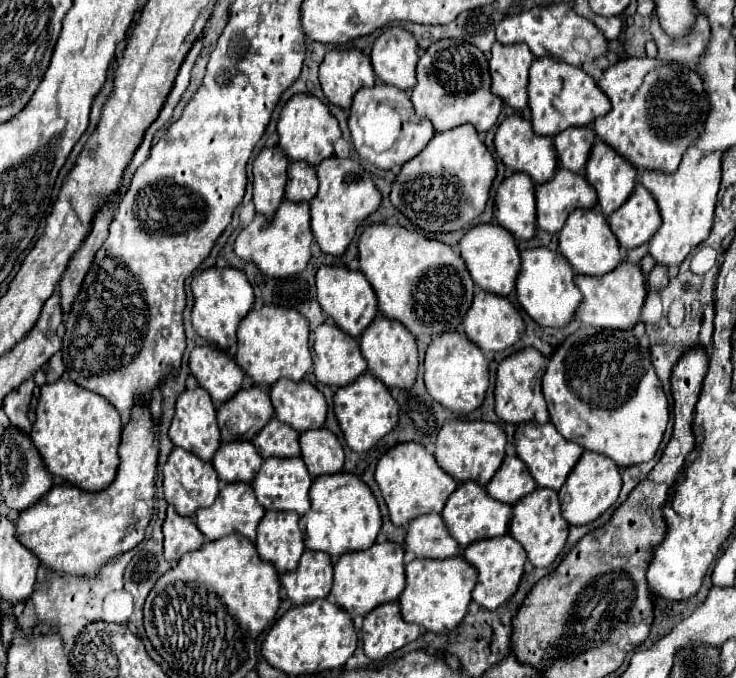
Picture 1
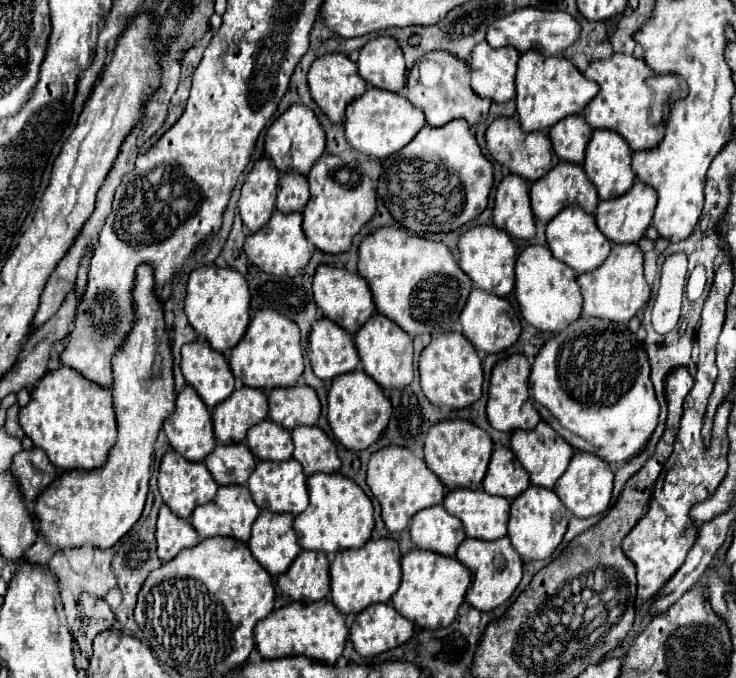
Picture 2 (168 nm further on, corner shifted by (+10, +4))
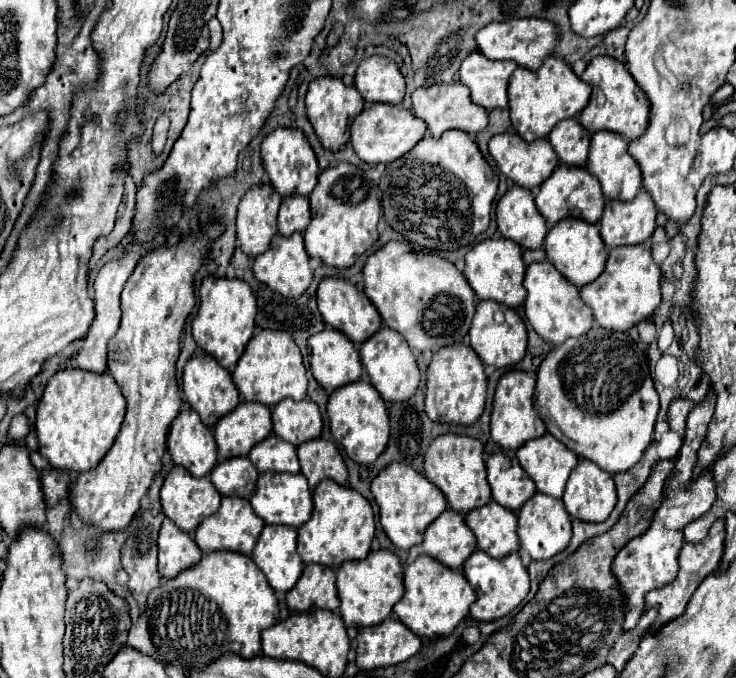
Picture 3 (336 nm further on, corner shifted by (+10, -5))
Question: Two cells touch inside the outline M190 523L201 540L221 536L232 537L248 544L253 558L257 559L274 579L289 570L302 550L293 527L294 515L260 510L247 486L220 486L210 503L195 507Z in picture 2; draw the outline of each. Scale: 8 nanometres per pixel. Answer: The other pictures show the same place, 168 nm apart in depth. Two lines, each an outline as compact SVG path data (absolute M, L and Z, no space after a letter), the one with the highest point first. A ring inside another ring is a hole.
M220 486L210 503L195 507L190 517L190 523L199 534L201 540L210 537L232 537L248 544L251 538L252 526L260 515L260 509L254 503L247 486Z
M260 510L253 523L249 550L274 579L286 573L301 553L293 524L294 515L266 510Z

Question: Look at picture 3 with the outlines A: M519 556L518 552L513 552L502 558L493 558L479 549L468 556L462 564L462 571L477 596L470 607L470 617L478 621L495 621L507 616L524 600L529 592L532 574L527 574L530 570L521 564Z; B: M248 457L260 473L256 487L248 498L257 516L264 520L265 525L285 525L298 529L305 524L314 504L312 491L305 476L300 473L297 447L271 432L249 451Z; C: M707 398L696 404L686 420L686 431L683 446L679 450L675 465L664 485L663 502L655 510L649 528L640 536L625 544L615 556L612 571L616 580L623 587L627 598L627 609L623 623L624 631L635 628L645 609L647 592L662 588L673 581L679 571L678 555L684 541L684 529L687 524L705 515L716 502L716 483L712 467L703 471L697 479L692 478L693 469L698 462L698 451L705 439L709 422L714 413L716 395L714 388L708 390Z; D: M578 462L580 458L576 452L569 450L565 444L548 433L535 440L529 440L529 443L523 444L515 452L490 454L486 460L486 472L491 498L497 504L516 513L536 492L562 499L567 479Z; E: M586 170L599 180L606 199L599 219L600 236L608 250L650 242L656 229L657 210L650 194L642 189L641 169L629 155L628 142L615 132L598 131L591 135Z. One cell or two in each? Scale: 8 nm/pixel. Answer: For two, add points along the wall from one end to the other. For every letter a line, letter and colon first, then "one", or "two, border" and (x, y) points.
A: one
B: two, border (260, 473), (262, 471), (299, 473)
C: one
D: two, border (515, 452), (518, 463), (534, 483), (536, 491)
E: two, border (641, 188), (631, 199), (609, 199), (606, 201)

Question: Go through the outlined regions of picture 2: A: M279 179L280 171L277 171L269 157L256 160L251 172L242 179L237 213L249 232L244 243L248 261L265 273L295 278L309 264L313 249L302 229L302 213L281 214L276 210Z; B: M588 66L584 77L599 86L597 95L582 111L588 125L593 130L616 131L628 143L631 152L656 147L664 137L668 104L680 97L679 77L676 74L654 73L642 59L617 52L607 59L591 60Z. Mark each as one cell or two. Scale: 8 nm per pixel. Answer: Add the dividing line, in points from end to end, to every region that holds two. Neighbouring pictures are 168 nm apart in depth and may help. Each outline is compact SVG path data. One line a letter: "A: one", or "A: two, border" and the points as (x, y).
A: two, border (275, 209), (263, 229), (249, 233)
B: one

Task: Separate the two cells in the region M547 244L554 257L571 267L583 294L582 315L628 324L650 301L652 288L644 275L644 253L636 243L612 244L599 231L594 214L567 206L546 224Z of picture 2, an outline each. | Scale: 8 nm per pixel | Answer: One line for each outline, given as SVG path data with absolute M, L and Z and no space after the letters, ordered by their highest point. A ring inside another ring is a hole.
M567 206L546 224L547 244L554 257L571 267L575 274L593 271L600 267L612 251L612 242L599 231L594 214L579 206Z
M636 243L614 244L605 262L593 271L578 274L583 294L582 315L628 324L650 301L652 288L644 275L644 253Z

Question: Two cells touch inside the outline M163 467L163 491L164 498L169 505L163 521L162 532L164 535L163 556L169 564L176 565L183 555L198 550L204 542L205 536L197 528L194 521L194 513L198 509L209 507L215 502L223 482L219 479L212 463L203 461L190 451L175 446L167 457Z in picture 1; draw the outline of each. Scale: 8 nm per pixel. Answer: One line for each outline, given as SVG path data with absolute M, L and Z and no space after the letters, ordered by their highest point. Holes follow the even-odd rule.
M175 446L163 467L164 498L179 515L193 517L198 509L209 507L215 502L223 482L219 479L212 463L203 461L190 451Z
M168 505L166 510L167 515L162 525L163 556L169 564L176 565L183 555L198 550L206 538L197 528L193 517L179 515L172 505Z

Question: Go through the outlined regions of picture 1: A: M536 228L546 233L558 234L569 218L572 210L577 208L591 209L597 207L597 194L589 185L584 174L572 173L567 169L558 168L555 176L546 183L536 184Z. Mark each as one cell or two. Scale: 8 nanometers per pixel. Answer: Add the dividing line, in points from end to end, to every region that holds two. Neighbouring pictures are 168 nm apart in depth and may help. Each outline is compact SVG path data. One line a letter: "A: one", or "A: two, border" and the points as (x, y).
A: one

